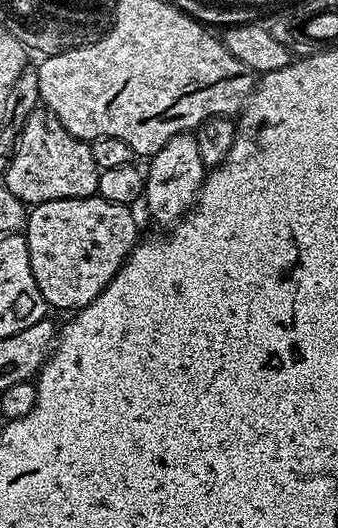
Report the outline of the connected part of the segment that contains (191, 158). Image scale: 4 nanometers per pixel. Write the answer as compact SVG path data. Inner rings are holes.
M185 132L172 136L162 148L158 148L156 154L147 159L147 162L143 201L148 202L148 210L158 225L171 227L195 206L204 186L206 167L201 154L198 153L195 133Z

